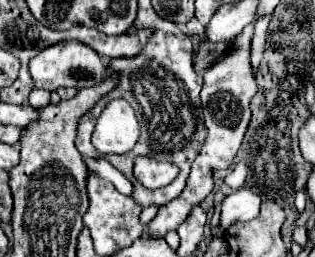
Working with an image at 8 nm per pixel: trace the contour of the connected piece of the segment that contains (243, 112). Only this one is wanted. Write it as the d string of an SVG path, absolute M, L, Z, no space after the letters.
M254 22L246 26L236 38L230 40L228 50L204 70L204 88L202 88L202 112L204 112L204 124L208 128L206 142L196 156L190 176L188 176L188 186L184 192L174 198L172 202L164 204L154 220L148 224L148 234L150 236L164 236L168 230L176 230L178 224L190 214L194 204L200 204L214 188L212 174L214 170L224 170L230 168L234 162L234 156L242 144L246 126L250 122L250 98L256 94L256 82L252 76L252 66L250 66L250 38L254 32Z

